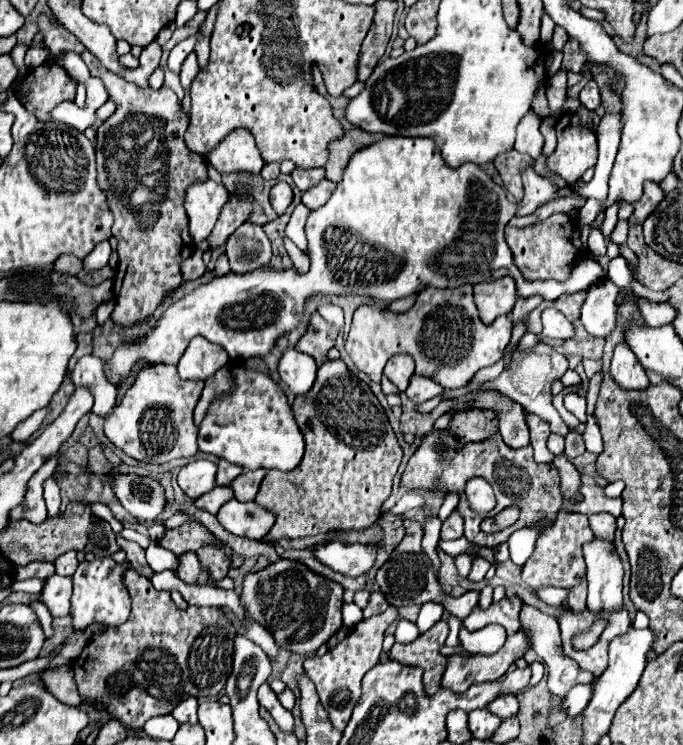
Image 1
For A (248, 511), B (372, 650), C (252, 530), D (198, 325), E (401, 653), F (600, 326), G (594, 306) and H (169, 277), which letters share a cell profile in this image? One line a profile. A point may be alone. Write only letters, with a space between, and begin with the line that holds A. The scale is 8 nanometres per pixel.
A C
B
D
E
F G
H

